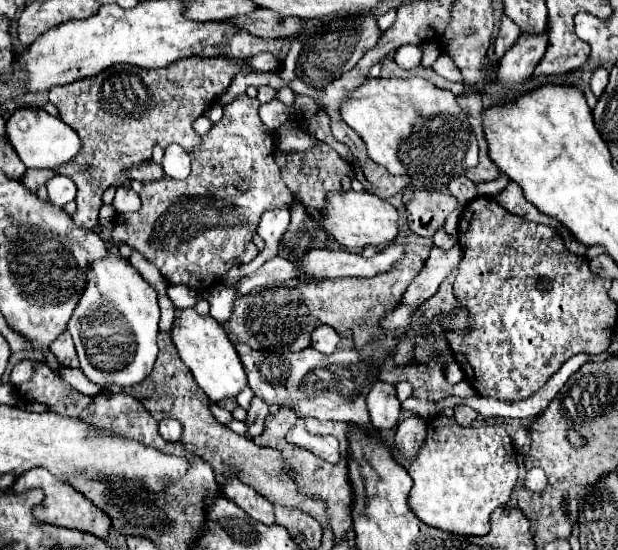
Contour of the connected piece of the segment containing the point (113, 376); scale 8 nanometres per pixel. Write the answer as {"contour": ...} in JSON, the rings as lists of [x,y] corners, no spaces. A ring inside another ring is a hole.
{"contour":[[[108,255],[102,261],[94,261],[86,291],[68,323],[82,373],[100,387],[134,387],[144,381],[158,357],[158,319],[156,291],[126,259]]]}

